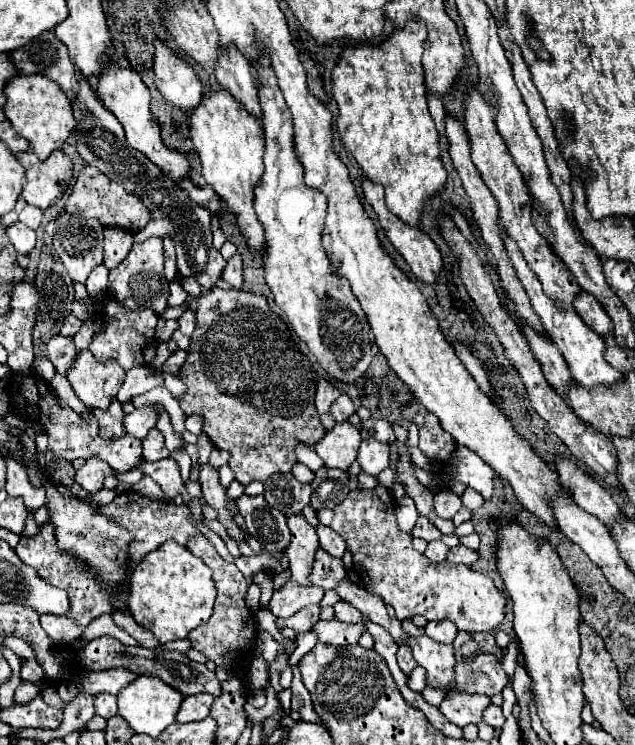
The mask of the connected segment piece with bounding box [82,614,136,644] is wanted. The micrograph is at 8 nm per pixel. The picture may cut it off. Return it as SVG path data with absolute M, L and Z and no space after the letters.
M102 614L102 616L98 616L96 620L92 620L92 624L82 632L82 640L84 640L84 642L90 642L92 638L98 638L98 636L102 636L102 634L112 636L112 638L120 640L122 644L136 644L136 640L134 640L132 636L128 636L124 630L120 630L120 628L114 624L114 620L112 620L110 614Z

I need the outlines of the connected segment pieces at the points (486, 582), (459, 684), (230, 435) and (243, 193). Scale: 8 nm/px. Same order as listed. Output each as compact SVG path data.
M388 488L354 490L340 506L332 510L324 508L316 514L322 524L346 540L354 556L354 572L360 576L364 588L380 596L386 604L392 604L398 620L422 614L428 620L450 620L464 632L494 630L504 620L506 600L490 576L460 564L432 564L412 548L410 534L402 532L396 524L394 500Z
M476 652L472 658L460 658L456 662L456 690L466 694L500 694L508 676L502 670L502 662L490 652Z
M214 286L214 290L208 290L196 298L196 330L192 334L188 358L180 370L180 380L186 384L186 392L178 398L184 414L198 414L204 418L204 434L214 442L216 448L230 454L228 466L232 468L234 478L244 486L254 480L264 482L274 472L290 472L292 464L296 462L294 446L298 442L312 446L324 436L318 412L312 406L316 374L308 358L292 340L284 320L270 310L266 298L260 294Z
M210 92L204 96L202 104L190 116L190 136L192 136L194 148L200 156L200 162L202 162L202 176L214 188L214 192L226 202L226 206L232 210L236 224L240 228L240 234L246 238L246 244L248 244L252 256L258 260L264 258L264 232L262 232L262 226L254 212L254 188L264 174L264 162L262 162L264 130L262 130L260 122L252 114L248 114L244 110L244 106L230 92L218 92L218 94Z

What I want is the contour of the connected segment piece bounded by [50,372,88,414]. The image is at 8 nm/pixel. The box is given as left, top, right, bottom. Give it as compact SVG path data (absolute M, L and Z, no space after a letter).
M56 372L56 376L54 376L52 382L50 382L50 388L52 388L52 392L56 392L60 398L68 400L68 404L70 404L76 412L80 412L80 414L88 414L88 408L76 400L74 390L72 390L72 386L70 386L70 382L66 380L64 374L58 374L58 372Z

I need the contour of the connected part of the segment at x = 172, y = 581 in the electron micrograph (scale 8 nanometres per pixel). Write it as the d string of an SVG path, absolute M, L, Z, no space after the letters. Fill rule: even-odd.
M174 540L164 542L158 550L148 552L136 562L130 576L130 598L128 610L134 620L156 636L160 644L186 638L190 630L200 626L212 616L212 606L216 598L216 588L212 580L212 570L192 552Z

